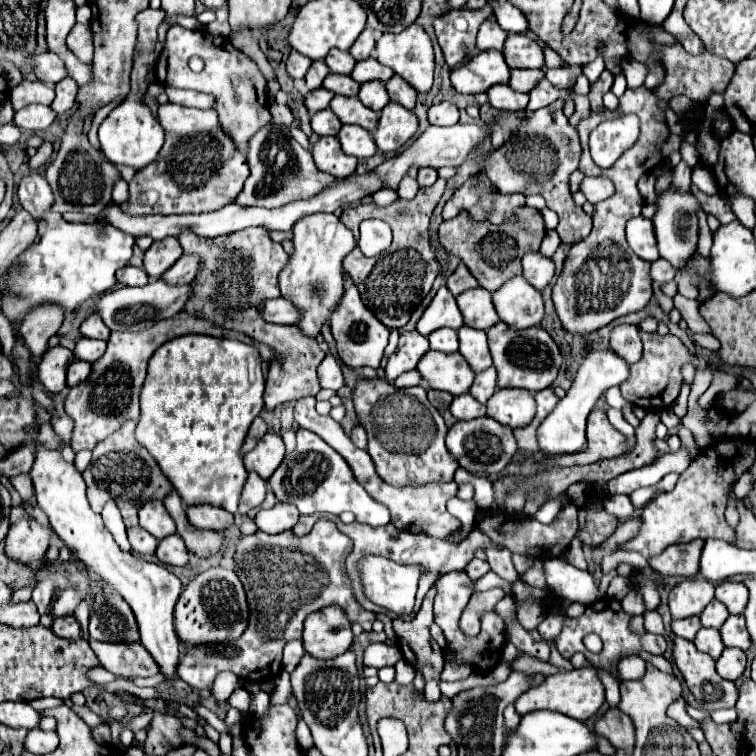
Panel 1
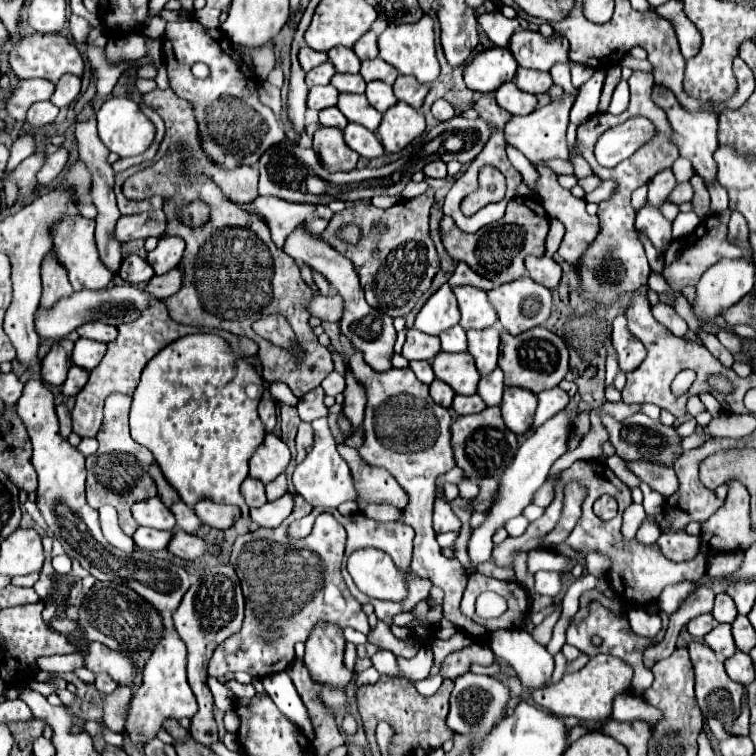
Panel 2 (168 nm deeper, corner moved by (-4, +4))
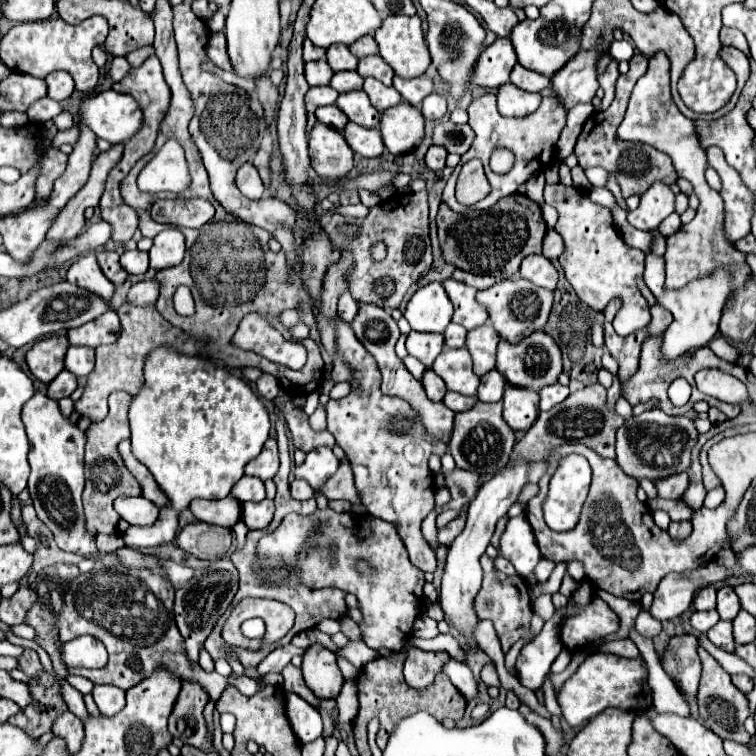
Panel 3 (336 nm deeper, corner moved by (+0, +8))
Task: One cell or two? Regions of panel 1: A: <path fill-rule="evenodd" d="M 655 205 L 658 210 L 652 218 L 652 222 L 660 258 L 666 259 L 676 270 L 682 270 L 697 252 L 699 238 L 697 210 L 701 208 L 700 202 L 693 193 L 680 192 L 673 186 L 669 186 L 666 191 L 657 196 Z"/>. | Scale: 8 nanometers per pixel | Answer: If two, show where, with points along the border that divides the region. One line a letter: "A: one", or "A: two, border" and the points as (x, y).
A: one

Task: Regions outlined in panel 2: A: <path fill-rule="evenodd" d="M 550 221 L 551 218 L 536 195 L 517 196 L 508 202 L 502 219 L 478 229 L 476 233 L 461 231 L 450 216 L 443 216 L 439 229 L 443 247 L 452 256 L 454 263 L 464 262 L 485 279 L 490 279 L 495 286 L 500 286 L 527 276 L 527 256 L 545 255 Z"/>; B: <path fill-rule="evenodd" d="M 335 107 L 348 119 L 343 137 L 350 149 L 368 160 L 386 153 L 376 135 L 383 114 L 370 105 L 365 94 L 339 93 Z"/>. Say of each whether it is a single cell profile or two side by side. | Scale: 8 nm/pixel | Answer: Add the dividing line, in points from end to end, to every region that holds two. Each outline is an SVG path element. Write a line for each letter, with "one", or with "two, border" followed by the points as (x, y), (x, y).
A: one
B: two, border (348, 122), (363, 124), (375, 132)

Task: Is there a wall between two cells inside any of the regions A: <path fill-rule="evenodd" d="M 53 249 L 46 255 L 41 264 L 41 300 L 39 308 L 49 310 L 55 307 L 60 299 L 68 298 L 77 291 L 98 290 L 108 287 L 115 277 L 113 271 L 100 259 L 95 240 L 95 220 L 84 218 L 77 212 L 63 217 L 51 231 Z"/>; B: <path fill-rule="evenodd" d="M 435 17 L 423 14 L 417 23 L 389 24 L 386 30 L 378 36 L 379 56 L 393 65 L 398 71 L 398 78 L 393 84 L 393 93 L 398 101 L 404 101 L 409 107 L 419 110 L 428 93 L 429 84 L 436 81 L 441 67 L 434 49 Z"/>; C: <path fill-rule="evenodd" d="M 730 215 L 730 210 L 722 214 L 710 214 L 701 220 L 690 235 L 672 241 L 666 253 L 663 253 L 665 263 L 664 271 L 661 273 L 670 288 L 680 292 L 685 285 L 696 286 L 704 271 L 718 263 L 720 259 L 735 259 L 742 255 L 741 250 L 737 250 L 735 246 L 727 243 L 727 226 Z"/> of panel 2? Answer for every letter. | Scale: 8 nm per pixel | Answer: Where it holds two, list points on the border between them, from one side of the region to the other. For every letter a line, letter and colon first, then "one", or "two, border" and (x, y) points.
A: two, border (51, 252), (52, 257), (66, 271), (74, 292)
B: two, border (398, 74), (411, 74), (420, 82), (428, 84)
C: one

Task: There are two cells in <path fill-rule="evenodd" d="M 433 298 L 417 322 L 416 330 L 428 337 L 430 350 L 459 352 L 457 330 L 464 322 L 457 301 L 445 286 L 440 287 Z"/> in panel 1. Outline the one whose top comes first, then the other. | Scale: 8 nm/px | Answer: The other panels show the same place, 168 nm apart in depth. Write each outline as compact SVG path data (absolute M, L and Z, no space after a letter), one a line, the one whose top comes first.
M440 287L433 298L417 322L416 330L420 335L427 336L442 328L458 330L464 326L463 315L450 290Z
M449 328L436 329L436 331L427 335L429 339L430 350L440 353L459 352L458 331Z

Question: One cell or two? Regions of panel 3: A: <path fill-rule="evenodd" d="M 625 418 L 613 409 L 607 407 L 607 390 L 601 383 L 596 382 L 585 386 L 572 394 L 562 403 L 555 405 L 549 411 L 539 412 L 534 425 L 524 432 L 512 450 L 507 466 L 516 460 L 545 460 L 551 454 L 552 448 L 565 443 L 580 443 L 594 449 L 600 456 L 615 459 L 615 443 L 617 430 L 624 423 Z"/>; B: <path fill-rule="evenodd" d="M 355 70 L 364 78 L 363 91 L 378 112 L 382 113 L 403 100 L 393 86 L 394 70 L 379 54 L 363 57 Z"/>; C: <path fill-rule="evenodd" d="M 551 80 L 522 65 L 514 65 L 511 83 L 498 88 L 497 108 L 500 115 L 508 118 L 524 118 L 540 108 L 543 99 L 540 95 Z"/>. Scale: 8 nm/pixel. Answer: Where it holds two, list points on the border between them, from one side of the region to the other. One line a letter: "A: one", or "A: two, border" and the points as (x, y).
A: one
B: two, border (364, 78), (372, 76), (384, 84), (392, 86)
C: two, border (511, 83), (528, 92), (539, 93)

